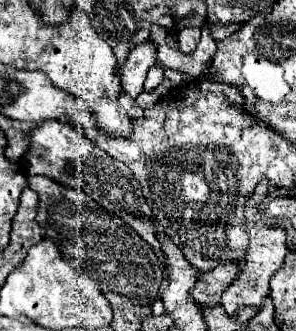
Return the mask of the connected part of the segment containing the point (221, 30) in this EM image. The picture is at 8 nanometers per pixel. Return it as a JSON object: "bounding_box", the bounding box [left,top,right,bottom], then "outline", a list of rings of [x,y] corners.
{"bounding_box":[208,23,242,41],"outline":[[[230,23],[230,25],[208,25],[208,27],[210,27],[210,35],[212,35],[212,39],[220,41],[220,39],[224,39],[224,37],[228,37],[228,35],[232,35],[232,33],[236,33],[236,31],[242,27],[242,23]]]}

